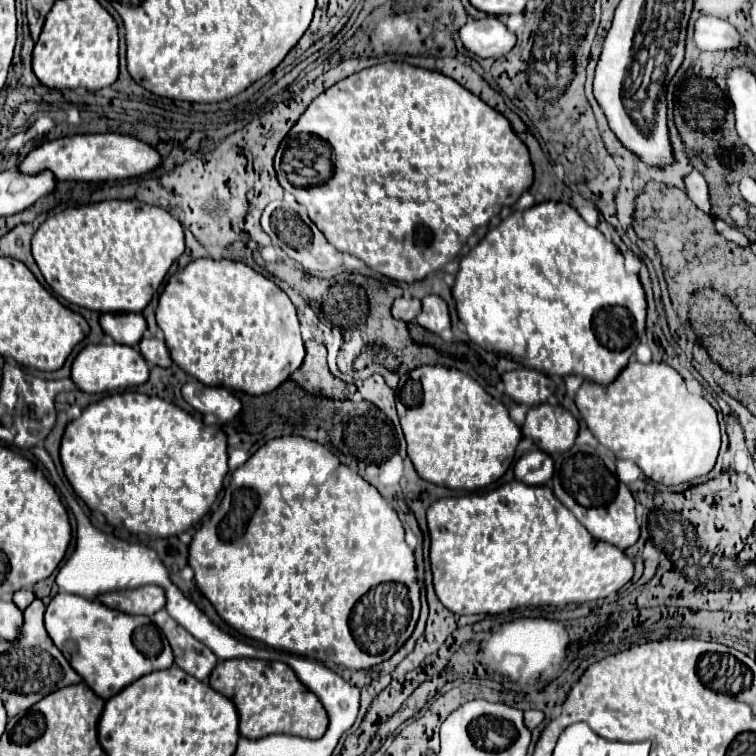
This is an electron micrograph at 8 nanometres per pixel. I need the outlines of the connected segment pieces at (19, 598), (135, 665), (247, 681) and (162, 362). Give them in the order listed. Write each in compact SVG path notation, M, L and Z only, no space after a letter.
M19 590L14 594L13 602L20 610L24 611L35 598L36 596L32 591Z
M59 593L45 611L45 627L71 667L101 699L111 699L131 681L173 665L169 641L149 617L133 617L81 595Z
M227 659L217 663L209 685L235 703L239 711L239 731L247 739L259 739L271 733L319 739L327 731L329 717L321 701L297 679L295 671L281 661Z
M143 337L141 343L141 353L145 357L147 363L151 365L159 365L159 367L171 367L171 357L169 357L169 351L167 351L167 345L165 341L157 339L157 337Z

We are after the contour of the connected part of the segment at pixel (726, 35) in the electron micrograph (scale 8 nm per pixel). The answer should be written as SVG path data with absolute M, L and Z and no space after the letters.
M703 15L695 21L693 41L699 51L729 51L741 43L741 35L727 21Z

